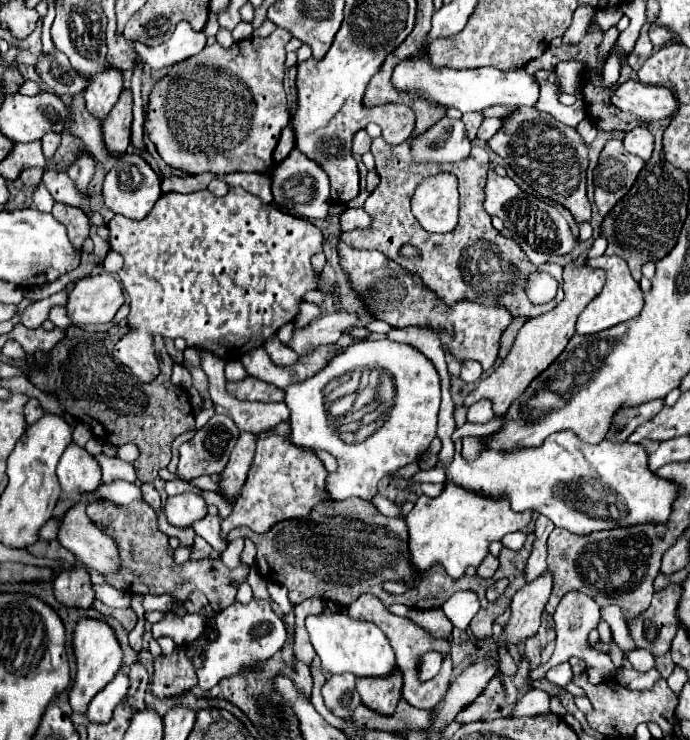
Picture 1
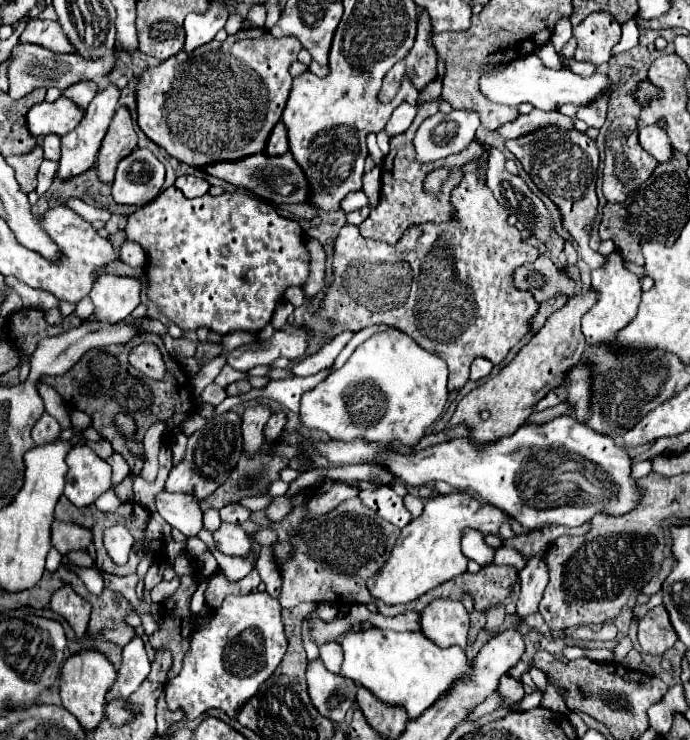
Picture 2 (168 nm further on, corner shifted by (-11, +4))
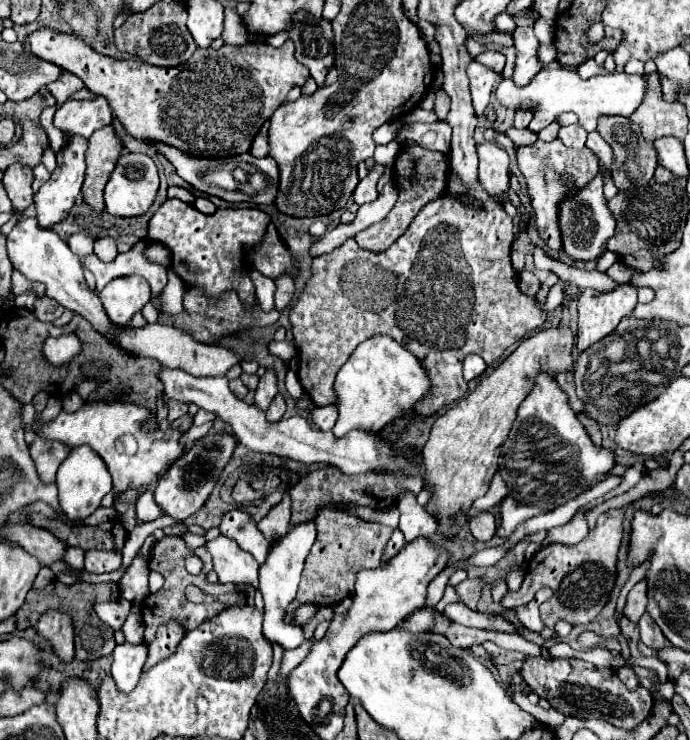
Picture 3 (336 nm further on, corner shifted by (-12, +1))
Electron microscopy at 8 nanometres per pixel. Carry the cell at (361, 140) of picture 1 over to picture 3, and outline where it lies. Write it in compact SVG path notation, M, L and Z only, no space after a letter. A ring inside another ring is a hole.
M380 163L374 165L374 169L368 173L368 177L358 183L358 189L356 189L354 195L352 195L352 197L354 197L354 203L364 205L364 203L372 203L372 201L378 197L378 193L376 193L376 183L378 183L378 179L384 175L384 171L386 171L386 165L380 165Z

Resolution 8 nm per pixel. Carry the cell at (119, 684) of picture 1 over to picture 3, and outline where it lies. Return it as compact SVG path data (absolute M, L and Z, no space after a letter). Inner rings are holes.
M122 643L114 649L112 663L112 679L122 693L130 693L142 675L142 667L146 663L146 645Z

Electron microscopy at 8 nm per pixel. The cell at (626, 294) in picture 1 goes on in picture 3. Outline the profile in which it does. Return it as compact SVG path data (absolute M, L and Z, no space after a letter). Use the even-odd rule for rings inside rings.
M628 283L604 293L584 289L578 299L578 331L576 349L584 351L596 341L608 337L624 317L630 317L636 307L636 289Z

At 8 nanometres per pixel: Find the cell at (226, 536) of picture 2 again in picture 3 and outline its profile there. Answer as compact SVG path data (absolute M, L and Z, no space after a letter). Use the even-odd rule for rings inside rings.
M218 535L204 545L214 559L214 571L220 577L220 583L252 583L258 587L258 561L240 545L226 537Z

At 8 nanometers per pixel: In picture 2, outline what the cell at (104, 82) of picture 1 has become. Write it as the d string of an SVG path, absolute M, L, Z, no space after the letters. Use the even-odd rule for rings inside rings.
M109 84L103 92L99 92L91 100L87 114L79 122L79 126L61 138L61 158L59 158L59 170L55 174L59 180L71 180L71 178L75 178L75 176L79 176L79 174L83 174L83 172L87 172L89 168L95 166L95 156L99 152L101 140L103 140L103 136L109 128L111 118L113 118L113 112L115 112L115 106L117 106L117 100L119 100L119 92L121 92L119 88Z

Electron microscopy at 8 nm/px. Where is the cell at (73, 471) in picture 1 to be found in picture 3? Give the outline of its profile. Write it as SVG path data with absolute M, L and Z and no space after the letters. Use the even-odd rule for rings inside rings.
M80 445L62 461L56 475L56 485L58 485L60 507L66 511L66 515L70 519L84 519L100 507L102 497L112 489L112 477L104 461L88 445Z

